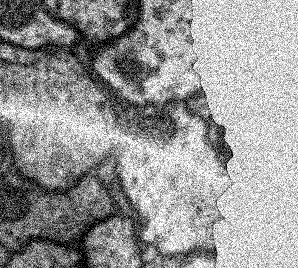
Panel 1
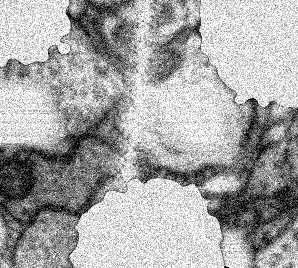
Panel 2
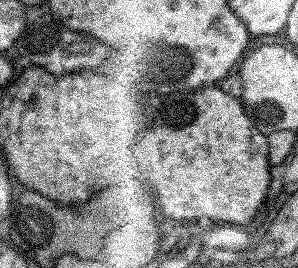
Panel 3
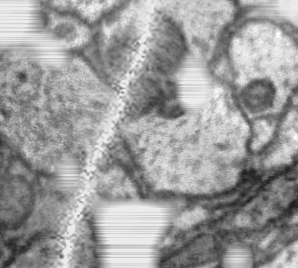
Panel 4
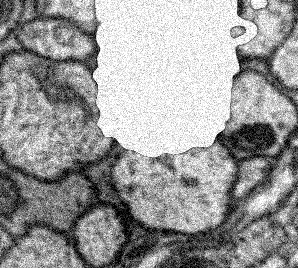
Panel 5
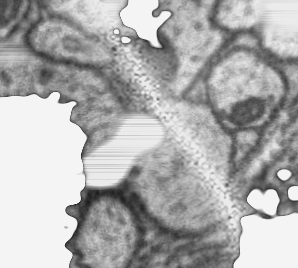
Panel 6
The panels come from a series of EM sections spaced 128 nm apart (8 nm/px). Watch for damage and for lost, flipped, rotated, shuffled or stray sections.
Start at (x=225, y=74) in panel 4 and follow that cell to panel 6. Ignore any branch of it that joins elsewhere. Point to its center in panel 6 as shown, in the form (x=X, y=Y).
(x=198, y=93)

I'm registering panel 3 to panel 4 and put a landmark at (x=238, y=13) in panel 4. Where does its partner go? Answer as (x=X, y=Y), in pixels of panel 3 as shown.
(x=250, y=35)

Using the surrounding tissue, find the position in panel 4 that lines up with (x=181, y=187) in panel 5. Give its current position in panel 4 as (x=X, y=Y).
(x=200, y=146)

